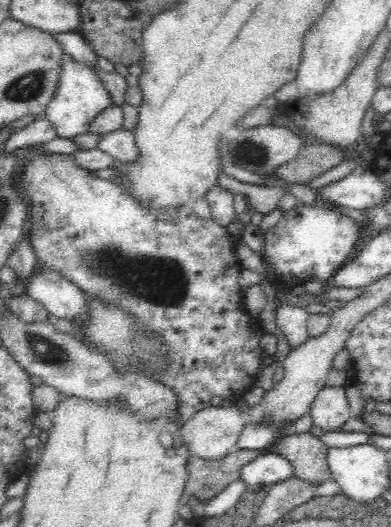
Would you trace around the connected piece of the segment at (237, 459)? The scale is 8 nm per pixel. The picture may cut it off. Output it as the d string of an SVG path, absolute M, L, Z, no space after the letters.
M247 449L235 450L219 460L202 459L193 455L189 456L186 466L189 471L189 476L184 488L184 494L199 500L215 497L219 492L222 492L228 484L239 480L241 467L251 462L254 458L257 458L257 456L259 456L259 450Z

